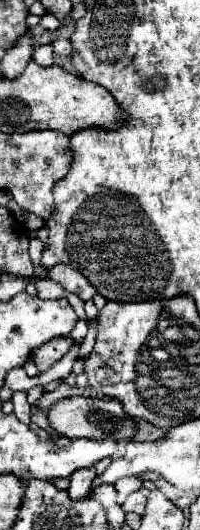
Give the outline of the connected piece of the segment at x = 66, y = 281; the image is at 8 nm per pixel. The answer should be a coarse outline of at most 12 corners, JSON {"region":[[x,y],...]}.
{"region":[[55,265],[45,279],[59,283],[83,301],[95,287],[69,265]]}

